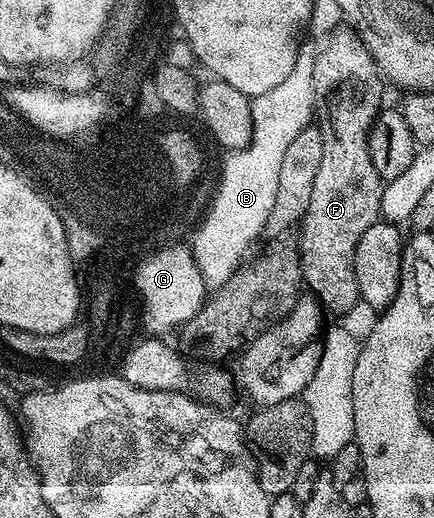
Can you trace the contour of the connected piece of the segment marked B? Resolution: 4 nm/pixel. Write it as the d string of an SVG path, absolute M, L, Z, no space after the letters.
M297 60L294 71L278 87L260 97L251 98L252 102L252 142L244 149L237 149L224 165L224 174L220 177L220 190L212 201L212 210L204 217L196 238L190 241L192 257L196 261L202 279L213 287L227 286L229 279L241 268L245 260L244 252L256 241L260 232L268 229L268 220L274 207L274 199L278 195L278 175L282 171L282 159L286 155L286 147L294 143L294 139L304 129L309 128L312 117L312 92L318 89L318 82L311 60Z

